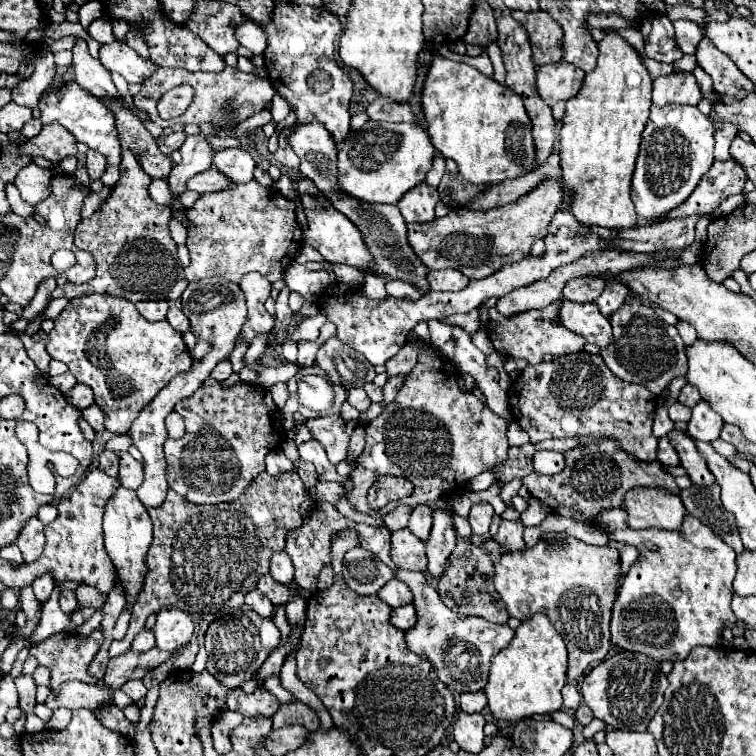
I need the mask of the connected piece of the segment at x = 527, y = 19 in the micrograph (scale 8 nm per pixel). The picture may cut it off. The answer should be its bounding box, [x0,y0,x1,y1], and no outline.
[512,11,564,65]

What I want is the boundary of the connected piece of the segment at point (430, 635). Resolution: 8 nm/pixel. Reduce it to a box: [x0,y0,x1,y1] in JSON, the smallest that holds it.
[396,571,514,693]

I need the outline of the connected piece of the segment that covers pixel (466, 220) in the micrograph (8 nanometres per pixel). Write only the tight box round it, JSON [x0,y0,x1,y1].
[408,179,560,279]

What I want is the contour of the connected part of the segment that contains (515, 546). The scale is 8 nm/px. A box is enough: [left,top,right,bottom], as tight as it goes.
[494,519,526,553]

